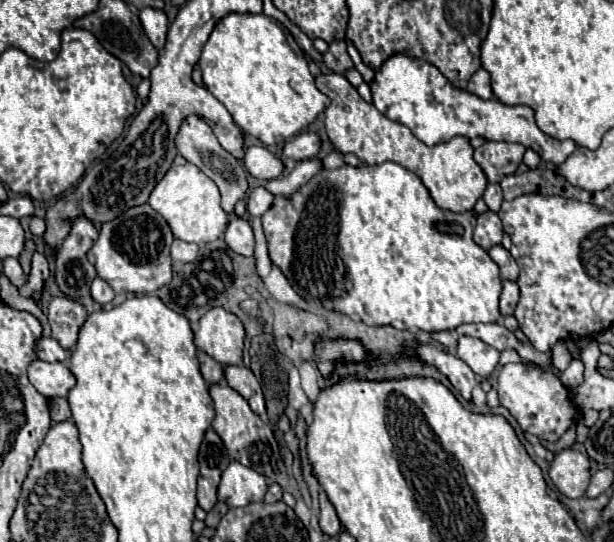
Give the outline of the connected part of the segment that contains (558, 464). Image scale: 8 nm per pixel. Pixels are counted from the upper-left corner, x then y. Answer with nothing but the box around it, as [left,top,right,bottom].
[549,450,589,498]

